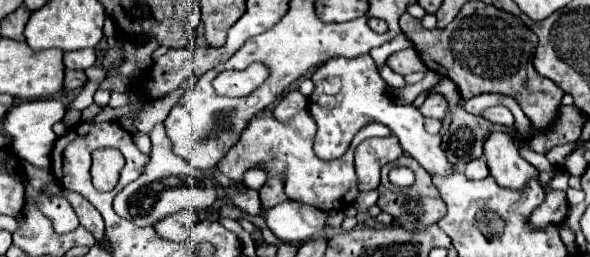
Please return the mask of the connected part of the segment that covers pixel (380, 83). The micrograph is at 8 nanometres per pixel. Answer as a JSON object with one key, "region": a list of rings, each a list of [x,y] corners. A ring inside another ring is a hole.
{"region":[[[360,55],[358,59],[326,61],[322,67],[318,67],[314,71],[314,75],[310,79],[314,83],[314,93],[310,95],[308,109],[310,109],[310,115],[314,117],[316,125],[318,125],[318,133],[314,139],[314,153],[322,161],[332,161],[332,159],[342,157],[346,153],[346,149],[350,147],[354,135],[364,125],[376,121],[376,123],[388,125],[392,129],[392,133],[400,139],[404,153],[414,157],[428,173],[434,173],[434,175],[436,173],[438,175],[450,173],[450,163],[448,163],[444,151],[440,149],[440,137],[430,135],[424,129],[424,117],[418,111],[418,107],[414,107],[414,103],[400,105],[388,97],[386,81],[380,77],[378,67],[370,55]],[[324,75],[336,75],[342,81],[342,89],[336,95],[326,95],[322,91]]]}

